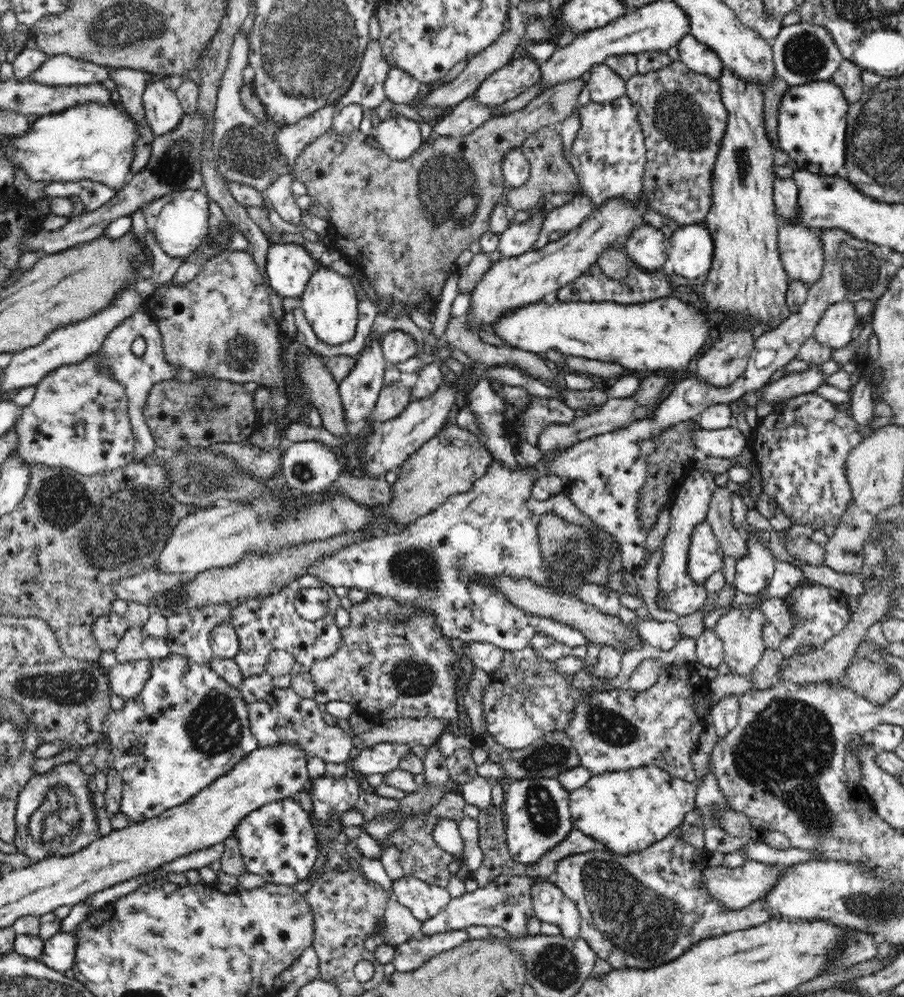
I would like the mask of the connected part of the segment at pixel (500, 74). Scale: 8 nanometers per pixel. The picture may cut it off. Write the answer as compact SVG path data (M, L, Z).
M528 57L512 60L489 74L472 97L484 106L501 105L539 82L540 77L539 63L535 60Z

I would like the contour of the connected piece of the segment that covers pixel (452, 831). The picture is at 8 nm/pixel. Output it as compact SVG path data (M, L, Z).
M447 818L438 820L433 828L433 837L442 850L449 852L455 860L460 862L457 875L464 880L469 878L471 875L464 859L464 840L458 831L456 821Z

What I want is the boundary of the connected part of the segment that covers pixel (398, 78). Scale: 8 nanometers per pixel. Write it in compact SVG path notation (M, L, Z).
M391 67L384 83L385 95L394 104L409 104L422 90L422 83L416 77L398 67Z

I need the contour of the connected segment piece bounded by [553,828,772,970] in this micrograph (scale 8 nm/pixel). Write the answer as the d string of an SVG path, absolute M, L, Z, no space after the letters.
M674 829L670 834L668 834L668 836L665 836L662 840L655 842L652 846L649 846L638 853L626 854L626 856L614 854L608 850L589 850L585 853L567 856L557 862L558 866L556 866L556 872L553 880L556 887L562 889L562 893L564 893L570 901L575 903L575 906L580 912L580 937L594 950L594 952L596 952L598 958L608 961L614 969L653 969L682 956L686 950L690 950L692 946L695 946L702 940L760 926L760 924L769 922L772 918L762 899L752 902L750 906L746 906L746 908L742 908L742 910L725 910L725 908L723 908L723 906L721 906L721 904L719 904L719 902L711 896L711 893L707 888L705 888L705 883L703 882L703 872L707 870L708 866L710 866L706 849L702 851L700 849L696 849L696 847L690 845L688 841L684 841L684 839L680 837L680 832L682 832L682 829Z

